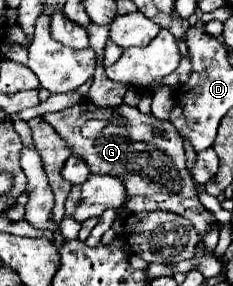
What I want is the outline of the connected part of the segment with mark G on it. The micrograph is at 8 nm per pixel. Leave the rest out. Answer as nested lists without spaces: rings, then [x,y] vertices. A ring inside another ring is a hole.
[[[83,99],[81,103],[57,113],[45,113],[43,119],[61,135],[61,139],[67,141],[73,155],[81,157],[87,163],[91,173],[107,173],[123,181],[125,189],[129,191],[129,197],[125,201],[125,207],[129,211],[173,211],[189,219],[199,235],[205,235],[209,225],[215,221],[213,213],[207,211],[197,199],[193,177],[185,169],[183,137],[169,121],[161,121],[155,115],[145,115],[137,107],[129,105],[123,105],[121,109],[99,109],[89,99]],[[111,113],[123,115],[127,119],[127,125],[121,127],[109,123]],[[91,119],[103,119],[107,121],[107,125],[95,139],[85,139],[81,135],[81,127],[85,125],[85,121]],[[153,129],[165,131],[165,137],[155,137]]]

